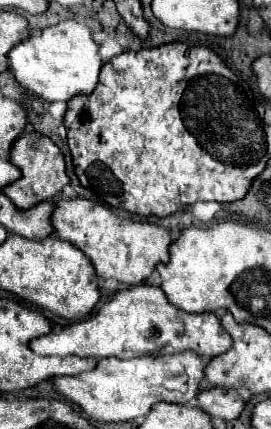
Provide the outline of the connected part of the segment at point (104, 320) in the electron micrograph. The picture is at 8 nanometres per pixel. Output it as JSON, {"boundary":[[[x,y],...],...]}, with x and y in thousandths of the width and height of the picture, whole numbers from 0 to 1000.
{"boundary":[[[491,664],[483,674],[424,678],[358,730],[247,758],[218,772],[188,772],[181,781],[114,790],[114,818],[144,828],[284,828],[284,832],[432,832],[432,837],[491,837],[520,828],[601,832],[675,823],[683,814],[712,814],[749,837],[779,837],[808,823],[830,823],[852,809],[852,781],[815,762],[793,730],[690,730],[653,720],[616,702],[587,669],[557,664]]]}

